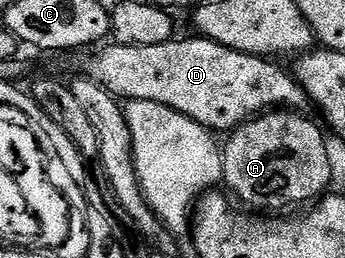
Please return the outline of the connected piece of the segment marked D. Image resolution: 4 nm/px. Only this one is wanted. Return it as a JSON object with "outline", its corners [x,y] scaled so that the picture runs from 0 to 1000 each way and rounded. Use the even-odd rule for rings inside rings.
{"outline":[[[554,132],[536,155],[501,147],[470,163],[458,178],[365,178],[333,163],[316,167],[304,202],[278,217],[267,248],[261,291],[281,310],[296,337],[333,372],[351,395],[374,388],[432,388],[458,395],[484,419],[501,419],[525,434],[539,457],[574,473],[588,496],[617,516],[670,516],[675,504],[710,481],[780,426],[870,426],[878,403],[896,399],[896,380],[881,360],[881,337],[858,314],[855,291],[820,264],[820,244],[762,217],[728,217],[710,202],[693,202],[675,186],[643,178],[617,155],[600,155],[594,140]]]}

